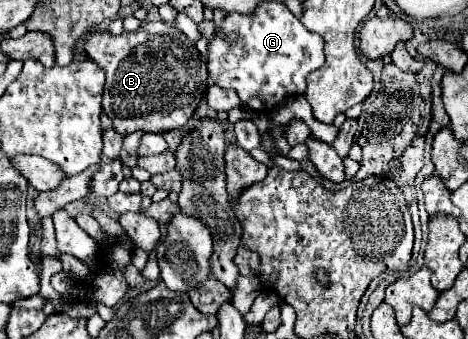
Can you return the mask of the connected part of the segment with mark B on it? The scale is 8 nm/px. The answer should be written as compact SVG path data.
M143 22L139 30L121 36L97 30L87 36L85 52L107 74L103 112L113 120L113 128L121 136L135 130L183 128L207 88L207 64L199 50L181 30L165 22Z

